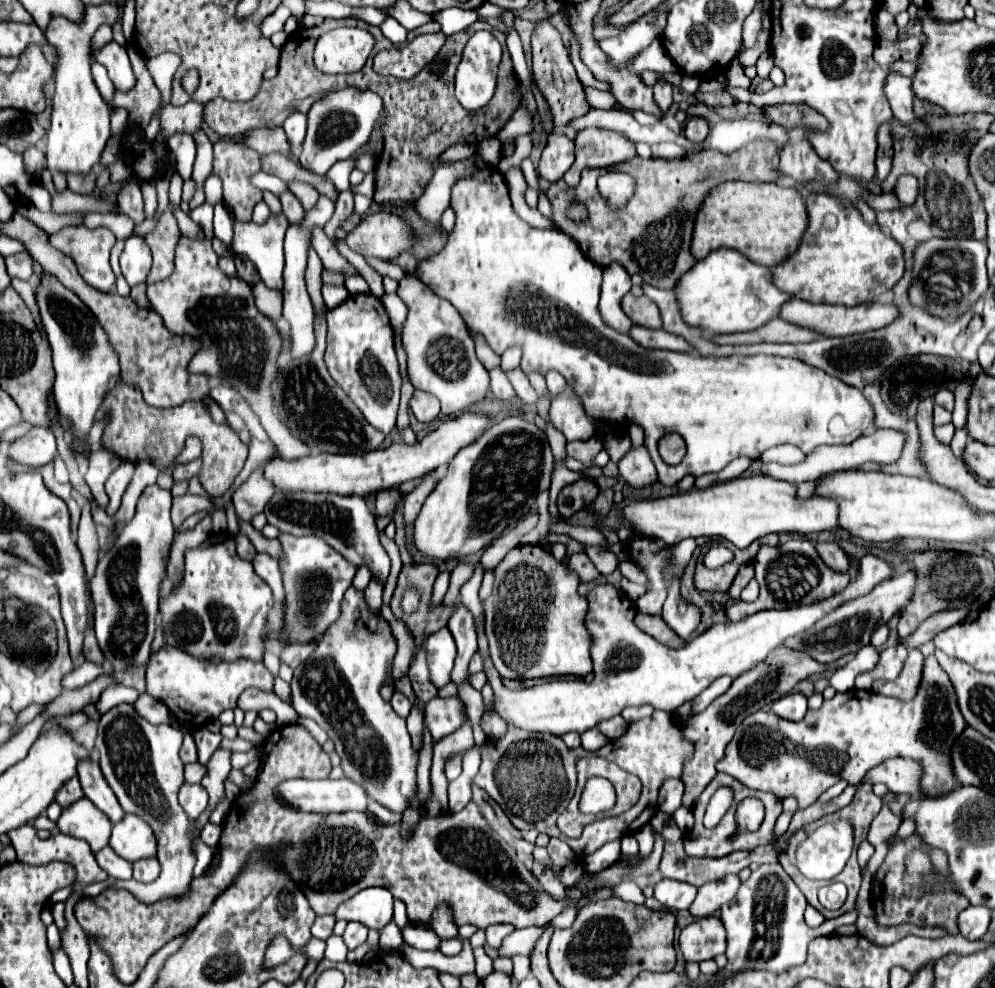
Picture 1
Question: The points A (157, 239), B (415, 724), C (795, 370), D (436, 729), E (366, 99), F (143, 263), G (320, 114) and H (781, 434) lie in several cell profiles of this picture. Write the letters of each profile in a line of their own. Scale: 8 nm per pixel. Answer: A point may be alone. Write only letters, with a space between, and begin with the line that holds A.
A
B
C H
D
E G
F

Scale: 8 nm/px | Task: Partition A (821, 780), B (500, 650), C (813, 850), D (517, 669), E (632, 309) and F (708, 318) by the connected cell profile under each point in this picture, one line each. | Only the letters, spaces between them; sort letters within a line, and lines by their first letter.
A
B D
C
E
F

